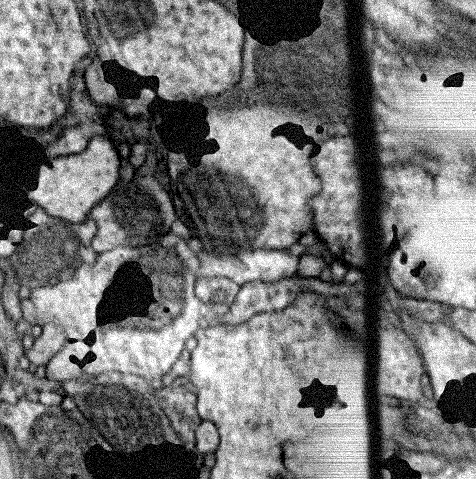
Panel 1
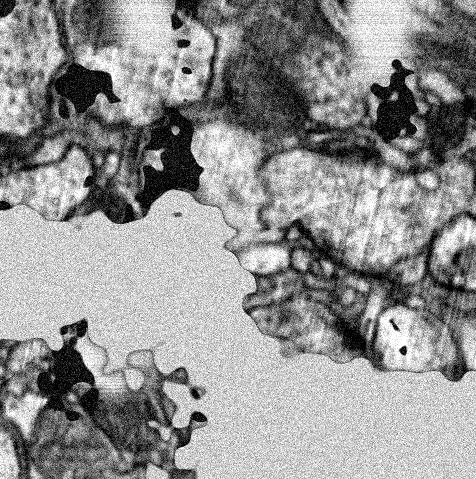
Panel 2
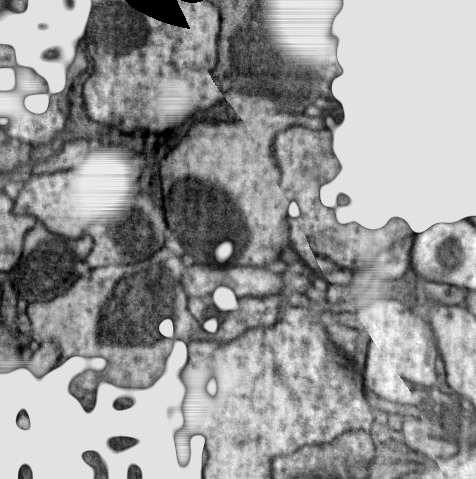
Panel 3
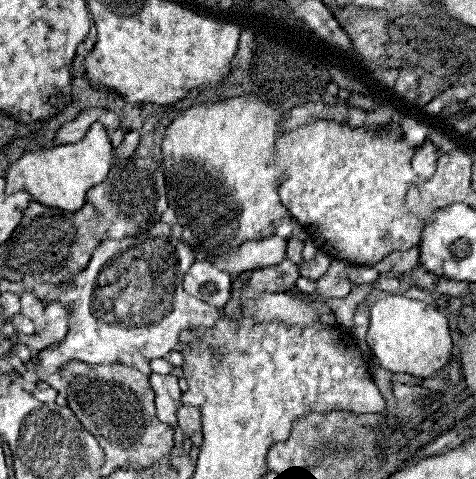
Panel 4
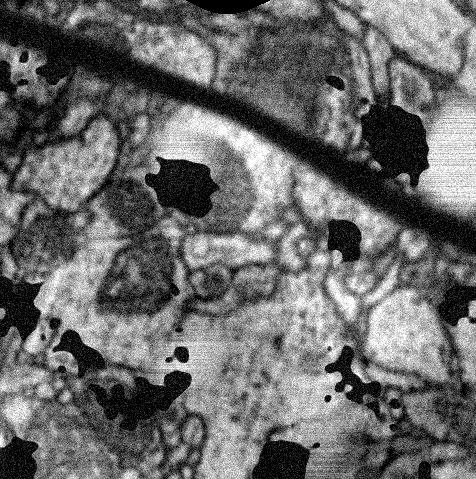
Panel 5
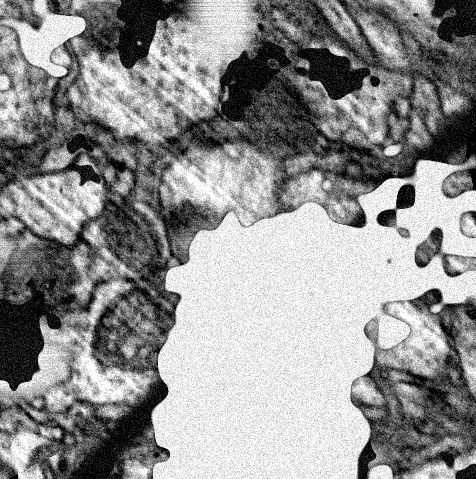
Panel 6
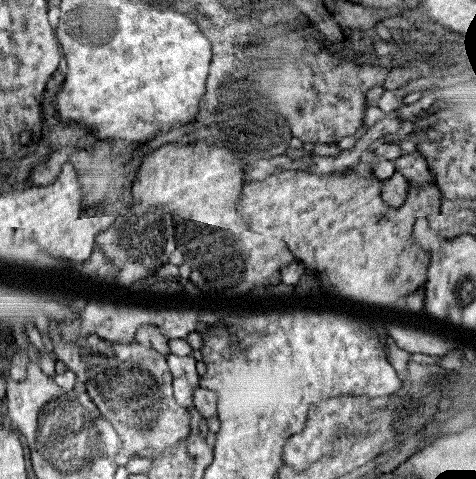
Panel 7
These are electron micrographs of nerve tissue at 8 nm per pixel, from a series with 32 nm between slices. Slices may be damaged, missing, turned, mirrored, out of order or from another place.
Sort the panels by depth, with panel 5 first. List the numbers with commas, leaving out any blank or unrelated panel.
5, 3, 1, 2, 6, 4, 7

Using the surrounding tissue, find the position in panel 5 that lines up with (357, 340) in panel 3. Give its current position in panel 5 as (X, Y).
(358, 306)

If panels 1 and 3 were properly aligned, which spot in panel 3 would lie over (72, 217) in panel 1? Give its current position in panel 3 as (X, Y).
(69, 232)

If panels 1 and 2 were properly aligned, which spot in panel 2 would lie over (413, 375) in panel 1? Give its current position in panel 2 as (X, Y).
(449, 365)

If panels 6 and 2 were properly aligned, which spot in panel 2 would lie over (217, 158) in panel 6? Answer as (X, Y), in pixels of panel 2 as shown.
(198, 138)

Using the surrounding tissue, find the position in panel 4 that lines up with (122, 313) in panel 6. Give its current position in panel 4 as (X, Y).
(117, 270)

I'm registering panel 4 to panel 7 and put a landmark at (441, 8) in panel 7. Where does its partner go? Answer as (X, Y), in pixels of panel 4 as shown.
(455, 4)

